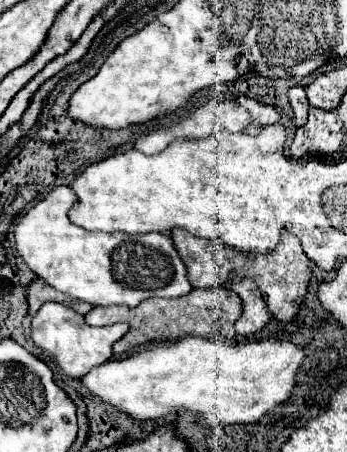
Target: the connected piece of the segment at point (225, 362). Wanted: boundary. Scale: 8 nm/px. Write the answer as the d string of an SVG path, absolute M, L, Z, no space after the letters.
M186 336L178 342L154 342L134 352L124 360L108 360L102 366L90 370L82 384L98 396L102 402L112 404L118 412L128 414L134 420L156 420L172 412L190 410L196 414L198 424L228 426L250 424L260 420L276 404L290 398L294 386L294 374L302 364L302 350L290 342L248 342L238 346L226 346L216 340Z

